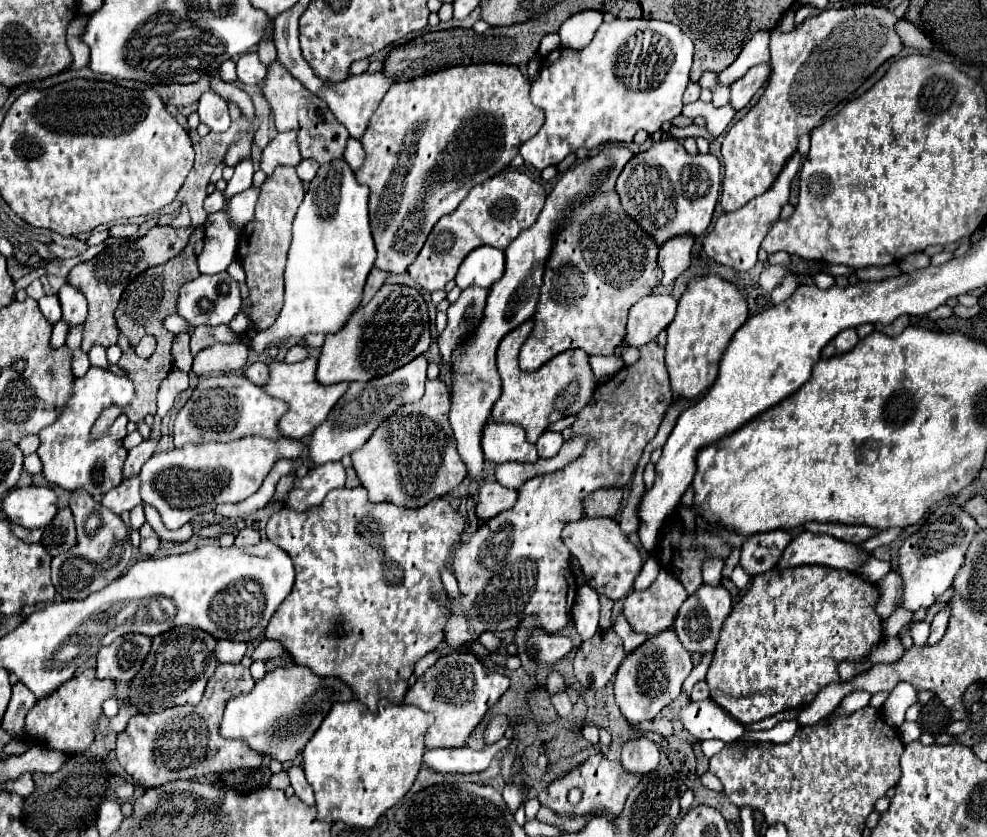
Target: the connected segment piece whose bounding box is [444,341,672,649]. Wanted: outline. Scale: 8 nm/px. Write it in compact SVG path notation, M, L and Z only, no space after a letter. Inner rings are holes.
M656 341L640 347L640 361L624 367L618 375L614 375L608 383L602 383L592 401L578 413L578 421L572 425L574 435L584 435L588 439L586 451L556 473L548 473L536 479L528 479L524 487L518 489L518 501L512 509L502 511L490 521L482 523L478 531L466 541L458 543L452 555L452 571L460 587L460 599L452 601L446 595L446 611L448 623L444 625L444 643L448 649L468 647L478 641L484 631L506 631L516 629L520 621L528 615L536 617L536 625L544 627L548 633L556 633L572 623L572 605L576 599L576 581L570 573L570 551L560 539L560 533L566 523L580 519L584 495L600 487L624 487L632 477L636 463L648 445L648 441L656 435L658 425L672 403L670 379L664 365L664 349L658 347Z

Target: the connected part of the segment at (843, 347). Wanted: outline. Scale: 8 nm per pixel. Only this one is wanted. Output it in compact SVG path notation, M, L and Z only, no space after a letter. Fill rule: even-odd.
M844 329L840 331L840 335L836 335L836 339L832 339L824 349L822 349L822 357L834 357L834 355L842 355L850 349L854 349L854 345L858 343L858 335L856 329Z

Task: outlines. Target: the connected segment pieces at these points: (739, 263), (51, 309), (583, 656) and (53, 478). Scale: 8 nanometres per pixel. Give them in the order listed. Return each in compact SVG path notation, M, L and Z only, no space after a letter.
M796 151L788 163L784 165L780 177L776 179L776 183L764 193L760 195L758 199L752 199L748 205L744 205L742 209L738 211L730 211L730 213L722 213L714 225L714 229L704 235L702 239L702 245L704 245L704 251L708 253L708 257L712 257L714 261L722 263L722 265L728 265L736 271L748 271L756 265L756 255L758 255L758 249L760 249L760 243L764 239L764 235L768 233L768 225L774 223L778 217L780 217L780 207L784 203L788 203L788 195L790 195L790 181L796 177L798 169L800 169L800 153Z
M44 295L44 297L38 301L38 305L40 305L42 315L44 315L52 325L56 325L56 323L60 321L62 313L60 313L60 303L58 303L56 295Z
M600 629L592 639L582 641L576 659L574 675L584 689L602 689L620 663L624 661L624 647L614 629Z
M90 367L88 373L74 381L68 405L60 411L56 423L44 427L40 437L38 457L42 461L42 473L48 483L54 483L66 491L86 489L90 495L104 495L122 481L122 463L128 451L122 447L126 437L128 417L120 415L114 425L98 439L90 437L90 429L100 411L110 405L128 405L134 397L134 387L126 377L118 377L100 367Z

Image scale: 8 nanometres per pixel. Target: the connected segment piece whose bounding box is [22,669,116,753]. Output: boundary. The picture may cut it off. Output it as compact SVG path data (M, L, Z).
M86 669L80 675L74 675L52 695L36 701L32 711L26 715L26 731L22 737L34 739L40 745L54 747L60 751L84 751L94 741L94 725L102 715L102 703L110 697L116 697L116 687L112 681L100 681L94 669Z

